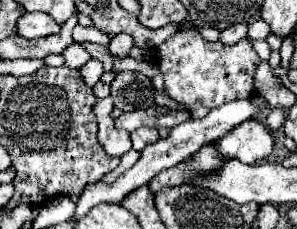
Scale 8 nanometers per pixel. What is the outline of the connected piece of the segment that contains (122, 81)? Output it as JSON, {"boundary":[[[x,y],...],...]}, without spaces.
{"boundary":[[[121,71],[111,83],[111,97],[121,111],[147,109],[155,105],[155,87],[149,77],[137,71]]]}

